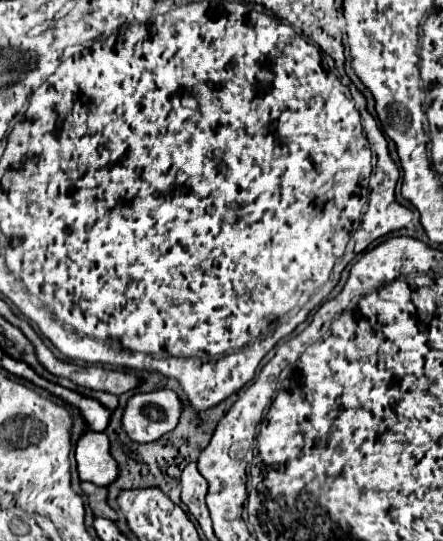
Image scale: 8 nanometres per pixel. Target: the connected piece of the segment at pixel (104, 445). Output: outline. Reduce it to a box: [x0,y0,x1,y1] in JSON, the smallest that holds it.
[75,433,119,487]

